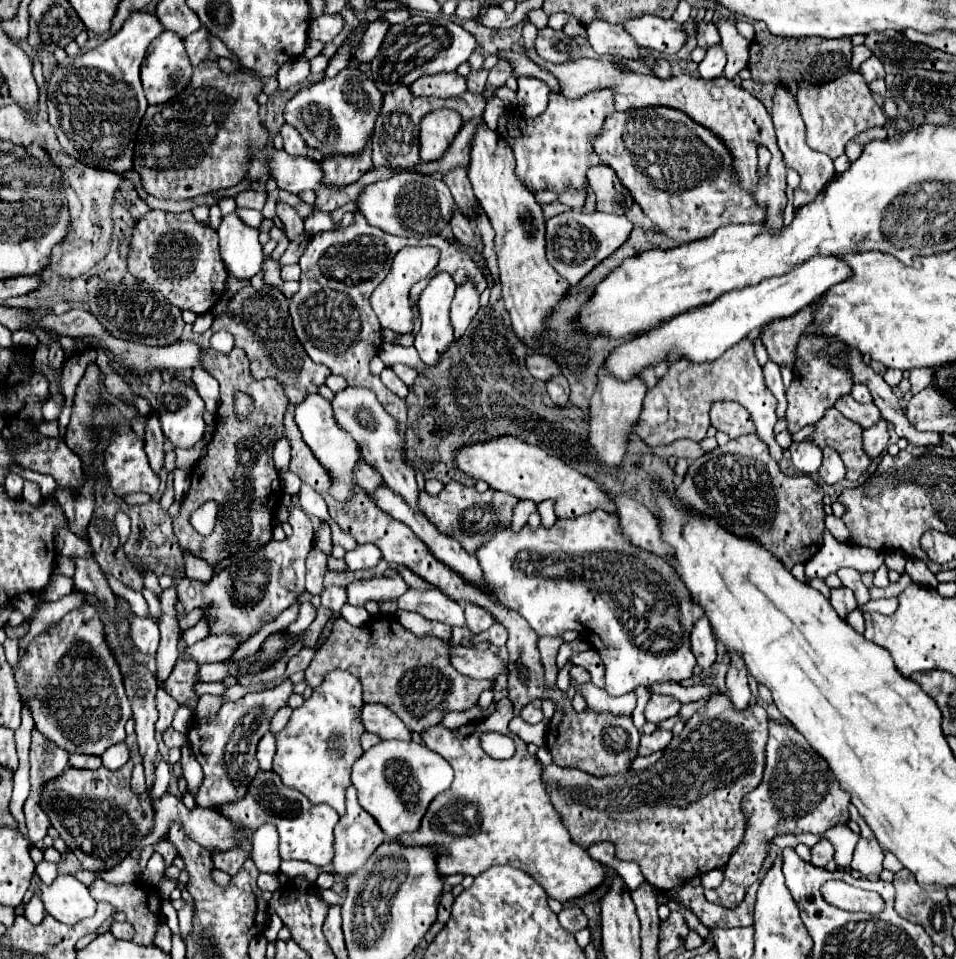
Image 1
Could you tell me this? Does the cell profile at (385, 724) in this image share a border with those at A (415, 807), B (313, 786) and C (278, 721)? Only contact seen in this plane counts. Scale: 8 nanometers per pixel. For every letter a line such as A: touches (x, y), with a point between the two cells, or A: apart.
A: touches (396, 739)
B: touches (361, 719)
C: apart

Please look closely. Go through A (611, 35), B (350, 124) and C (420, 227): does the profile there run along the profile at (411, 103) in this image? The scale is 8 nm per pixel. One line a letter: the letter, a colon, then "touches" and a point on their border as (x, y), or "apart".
A: apart
B: touches (376, 119)
C: touches (404, 169)

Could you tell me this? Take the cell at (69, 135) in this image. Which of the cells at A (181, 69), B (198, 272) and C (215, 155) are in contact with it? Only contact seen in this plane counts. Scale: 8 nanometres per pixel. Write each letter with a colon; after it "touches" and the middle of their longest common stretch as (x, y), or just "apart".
A: touches (140, 68)
B: apart
C: touches (136, 136)

